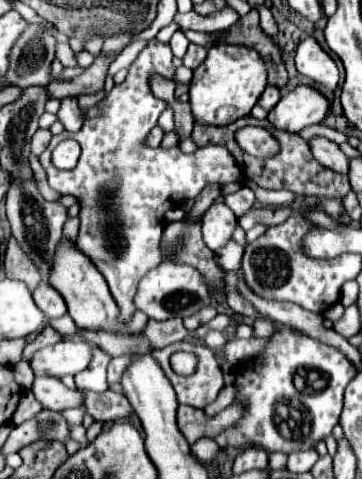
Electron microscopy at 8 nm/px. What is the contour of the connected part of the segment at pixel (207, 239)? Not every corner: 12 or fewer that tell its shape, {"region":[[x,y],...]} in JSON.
{"region":[[222,201],[202,217],[204,243],[212,251],[226,245],[238,223]]}

